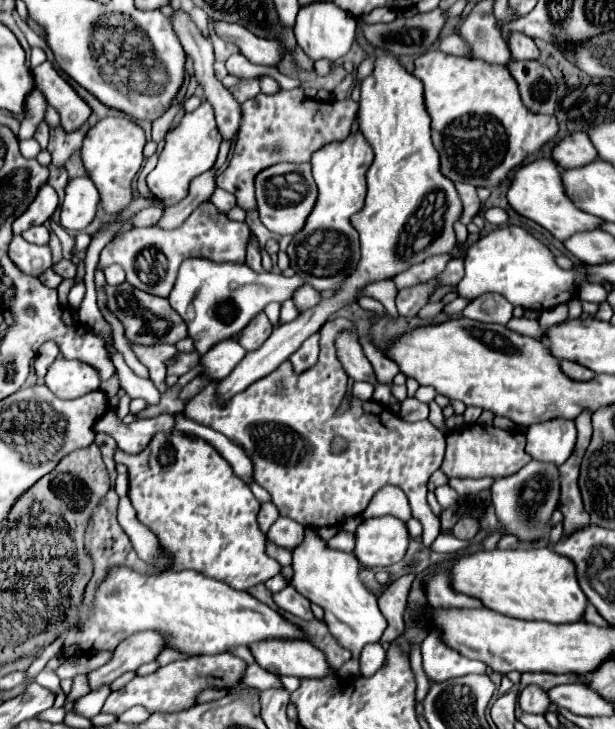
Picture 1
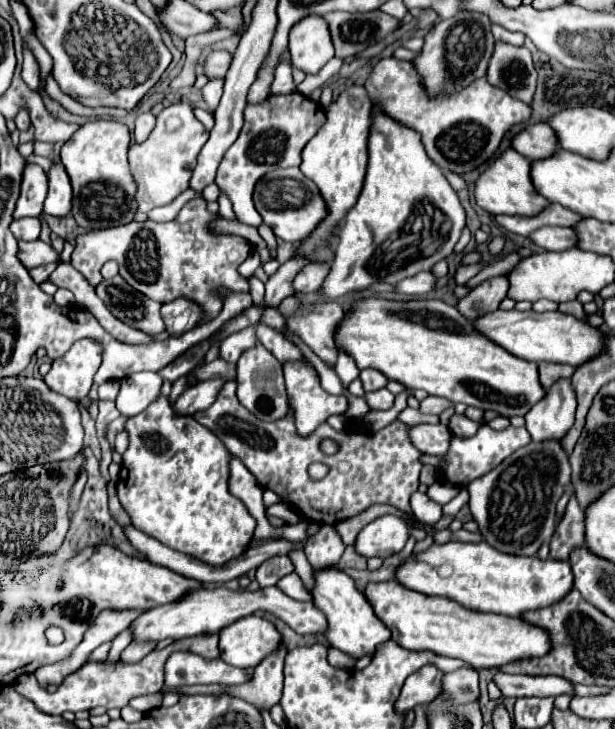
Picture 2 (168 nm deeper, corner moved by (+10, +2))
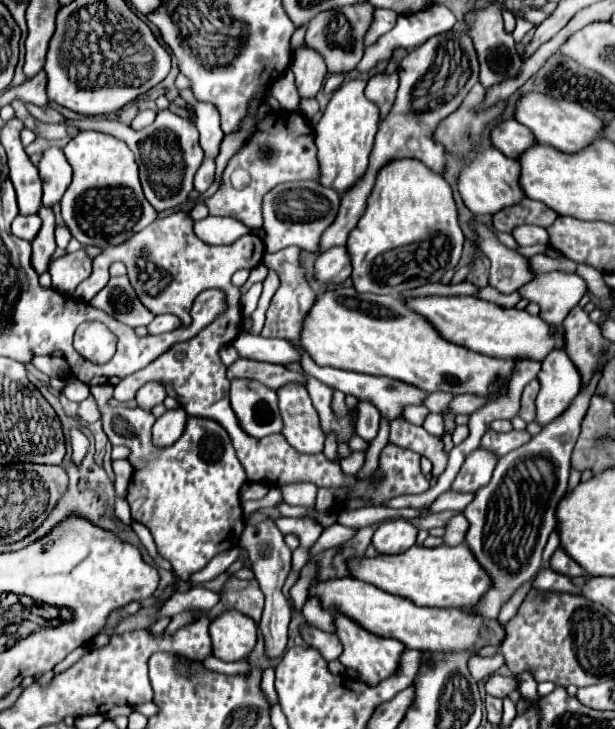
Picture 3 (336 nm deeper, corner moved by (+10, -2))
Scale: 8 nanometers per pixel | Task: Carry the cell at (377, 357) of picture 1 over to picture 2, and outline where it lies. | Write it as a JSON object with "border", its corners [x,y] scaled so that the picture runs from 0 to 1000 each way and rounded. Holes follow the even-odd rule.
{"border":[[[595,505],[585,510],[585,521],[592,527],[592,535],[595,538],[605,538],[605,535],[615,535],[615,532],[624,532],[631,527],[631,519],[615,510],[615,508],[605,508],[605,505]]]}

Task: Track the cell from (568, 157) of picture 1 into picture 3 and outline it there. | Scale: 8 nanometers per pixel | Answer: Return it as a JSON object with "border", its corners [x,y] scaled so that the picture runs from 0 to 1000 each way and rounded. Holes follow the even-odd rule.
{"border":[[[820,165],[797,178],[797,198],[826,217],[842,217],[868,195],[872,192],[862,178],[855,178],[839,165]]]}

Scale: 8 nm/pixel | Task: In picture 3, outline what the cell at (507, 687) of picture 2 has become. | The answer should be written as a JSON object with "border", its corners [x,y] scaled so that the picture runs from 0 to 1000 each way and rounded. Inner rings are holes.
{"border":[[[800,925],[790,936],[790,952],[797,955],[807,955],[807,957],[820,957],[826,955],[836,944],[842,941],[839,930],[826,930],[826,927],[816,927],[816,925]]]}

